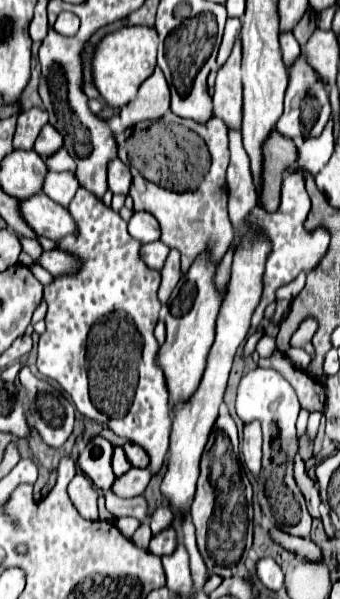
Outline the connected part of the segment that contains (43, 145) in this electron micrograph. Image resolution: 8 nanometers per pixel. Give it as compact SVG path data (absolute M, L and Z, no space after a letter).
M47 124L41 130L41 134L39 134L37 142L35 142L35 152L39 156L47 158L47 156L53 156L61 146L63 146L63 136L51 124Z

